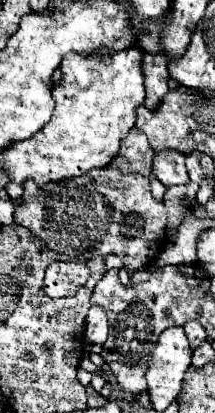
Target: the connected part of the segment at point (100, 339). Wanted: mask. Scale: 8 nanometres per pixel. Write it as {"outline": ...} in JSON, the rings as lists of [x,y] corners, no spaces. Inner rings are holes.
{"outline":[[[90,307],[88,317],[86,317],[86,329],[84,337],[90,343],[104,343],[108,337],[108,319],[102,307]]]}

